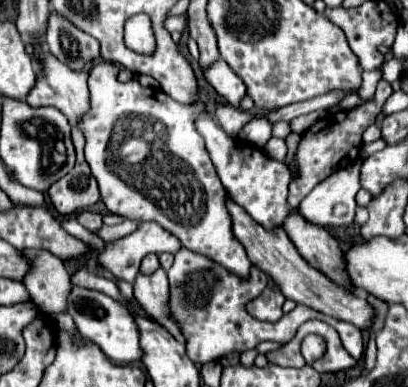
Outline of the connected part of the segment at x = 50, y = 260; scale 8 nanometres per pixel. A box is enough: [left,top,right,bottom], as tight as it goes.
[22,250,72,314]

